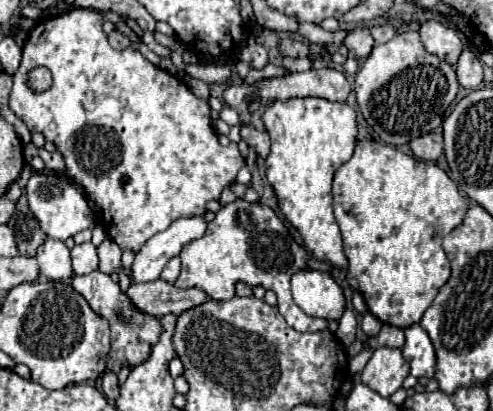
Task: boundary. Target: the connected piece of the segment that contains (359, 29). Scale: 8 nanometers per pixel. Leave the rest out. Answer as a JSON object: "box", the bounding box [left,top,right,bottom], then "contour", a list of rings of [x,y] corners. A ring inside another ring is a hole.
{"box":[342,26,374,58],"contour":[[[356,26],[346,34],[342,44],[350,50],[350,54],[354,58],[366,58],[372,52],[374,40],[372,40],[372,34],[366,26]]]}

